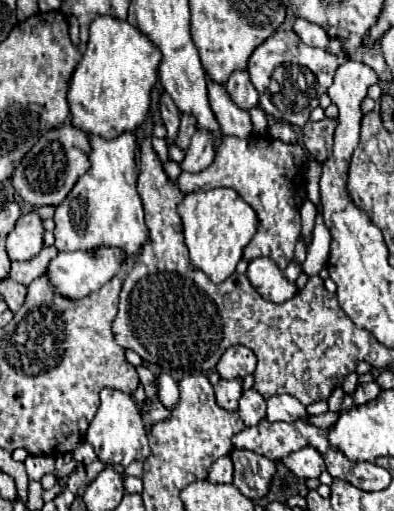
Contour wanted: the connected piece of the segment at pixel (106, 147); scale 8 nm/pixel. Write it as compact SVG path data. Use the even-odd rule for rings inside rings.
M131 132L105 140L89 136L93 152L91 168L77 180L69 196L55 208L55 248L59 252L95 252L99 248L121 248L125 264L149 242L149 230L143 218L143 204L137 194L137 142Z

